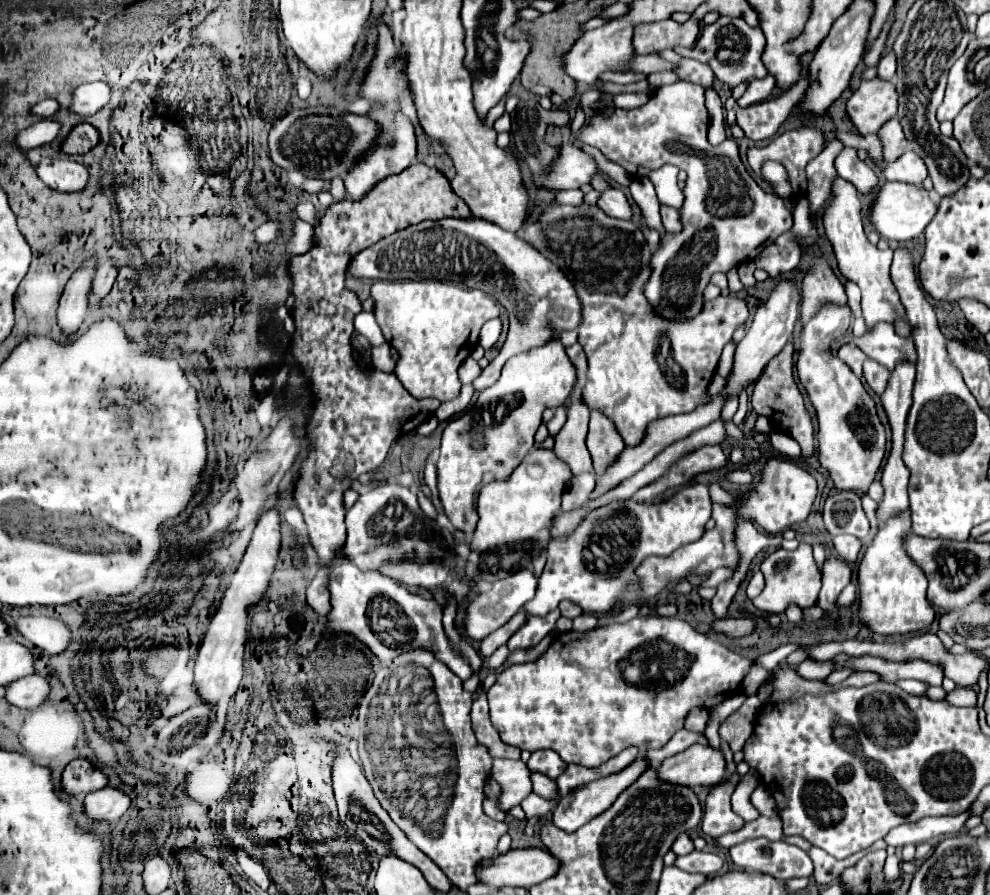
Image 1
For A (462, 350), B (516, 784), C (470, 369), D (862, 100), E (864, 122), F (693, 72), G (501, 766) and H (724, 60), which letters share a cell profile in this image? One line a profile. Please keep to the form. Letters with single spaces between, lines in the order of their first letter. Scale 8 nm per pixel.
A
B G
C
D E
F
H

